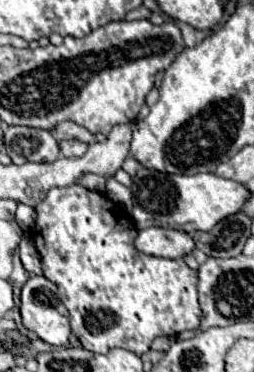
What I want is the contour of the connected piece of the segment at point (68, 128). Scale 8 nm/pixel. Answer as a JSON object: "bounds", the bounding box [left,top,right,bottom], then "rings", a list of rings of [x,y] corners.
{"bounds":[55,123,95,143],"rings":[[[59,123],[59,127],[55,127],[55,137],[59,139],[77,139],[81,143],[93,143],[95,135],[91,131],[87,131],[85,127],[77,125],[77,123]]]}

